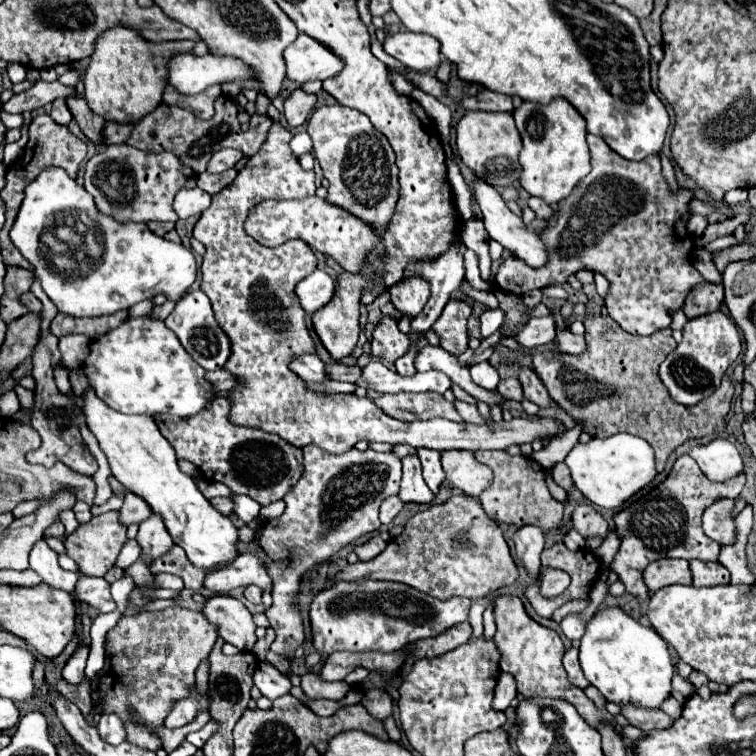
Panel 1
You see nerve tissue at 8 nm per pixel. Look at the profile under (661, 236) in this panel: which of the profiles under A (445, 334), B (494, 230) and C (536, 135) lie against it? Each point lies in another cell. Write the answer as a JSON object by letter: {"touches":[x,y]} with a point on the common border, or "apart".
{"A":"apart","B":{"touches":[529,265]},"C":{"touches":[586,174]}}

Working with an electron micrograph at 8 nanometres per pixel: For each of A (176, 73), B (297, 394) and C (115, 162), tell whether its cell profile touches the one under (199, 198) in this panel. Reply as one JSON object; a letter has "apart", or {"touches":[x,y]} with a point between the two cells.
{"A":"apart","B":{"touches":[208,206]},"C":{"touches":[174,198]}}

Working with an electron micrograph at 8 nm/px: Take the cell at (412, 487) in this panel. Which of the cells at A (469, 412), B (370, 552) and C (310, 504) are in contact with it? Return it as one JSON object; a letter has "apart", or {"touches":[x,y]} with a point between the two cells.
{"A":"apart","B":"apart","C":{"touches":[401,476]}}

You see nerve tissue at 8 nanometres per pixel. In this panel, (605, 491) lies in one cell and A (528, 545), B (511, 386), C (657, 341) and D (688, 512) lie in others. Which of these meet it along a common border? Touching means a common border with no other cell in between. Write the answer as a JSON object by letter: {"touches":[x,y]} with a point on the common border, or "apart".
{"A":"apart","B":"apart","C":{"touches":[638,437]},"D":{"touches":[622,506]}}

